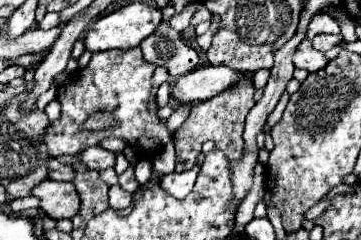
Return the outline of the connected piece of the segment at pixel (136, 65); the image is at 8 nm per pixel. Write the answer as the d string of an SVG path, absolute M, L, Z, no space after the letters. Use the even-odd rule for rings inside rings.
M135 47L133 51L101 51L101 53L93 53L89 65L85 69L77 69L75 73L75 81L71 81L67 87L59 87L57 89L57 101L61 103L61 117L58 120L50 121L49 127L43 136L43 143L49 147L49 153L53 157L59 157L59 155L77 155L81 153L85 147L91 147L91 145L99 145L101 141L105 141L107 137L119 137L123 139L135 153L139 151L139 157L145 159L145 157L151 157L153 153L157 155L165 145L173 143L175 141L175 133L167 129L167 121L163 121L157 113L159 113L159 107L155 107L155 111L149 109L149 97L153 93L153 85L151 85L151 75L155 71L155 65L153 63L147 63L141 55L141 49ZM101 111L107 111L111 113L111 117L117 121L113 127L107 127L103 131L87 131L83 129L83 123L95 115L95 113L101 113Z

